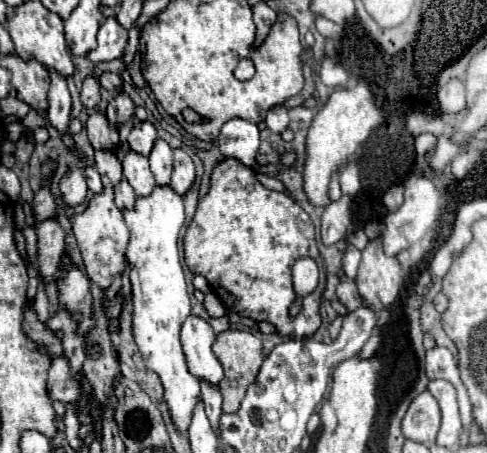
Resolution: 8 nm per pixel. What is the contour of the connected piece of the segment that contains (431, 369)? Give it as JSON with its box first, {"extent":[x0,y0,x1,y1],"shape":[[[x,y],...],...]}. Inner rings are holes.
{"extent":[426,347,460,387],"shape":[[[434,347],[426,353],[426,375],[428,379],[446,379],[454,387],[460,383],[456,359],[448,347]]]}

